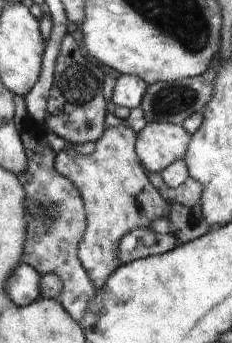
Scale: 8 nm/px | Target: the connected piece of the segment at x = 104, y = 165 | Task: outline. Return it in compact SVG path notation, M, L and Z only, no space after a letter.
M124 123L108 127L98 139L90 155L80 155L71 151L57 153L56 167L66 175L84 197L89 226L84 241L80 244L80 261L96 290L106 286L110 275L122 264L118 258L121 240L130 231L150 228L152 221L166 218L169 214L168 203L150 185L138 157L136 157L136 134Z

